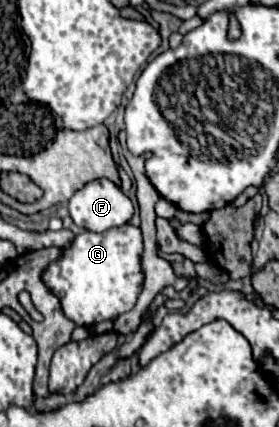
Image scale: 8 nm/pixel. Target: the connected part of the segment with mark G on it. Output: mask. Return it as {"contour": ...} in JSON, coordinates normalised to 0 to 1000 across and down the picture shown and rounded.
{"contour":[[[444,525],[366,548],[301,539],[265,553],[251,576],[222,581],[215,604],[186,609],[151,637],[151,660],[215,703],[222,731],[272,763],[330,763],[366,749],[409,749],[459,731],[509,679],[509,543],[495,529]]]}

